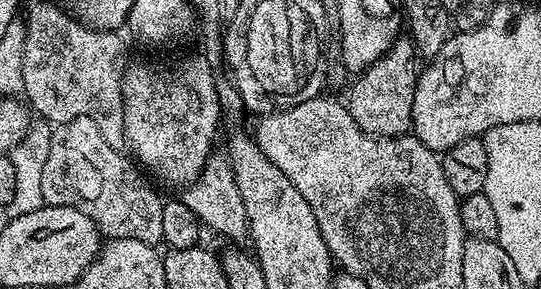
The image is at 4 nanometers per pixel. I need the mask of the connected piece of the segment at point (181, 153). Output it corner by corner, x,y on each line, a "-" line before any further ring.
199,53
185,55
167,63
133,63
123,73
124,142
130,147
130,154
140,166
147,165
161,180
179,185
178,187
197,180
214,152
219,116
222,116
223,110
219,106
219,96
216,93
217,77
213,73
214,66

